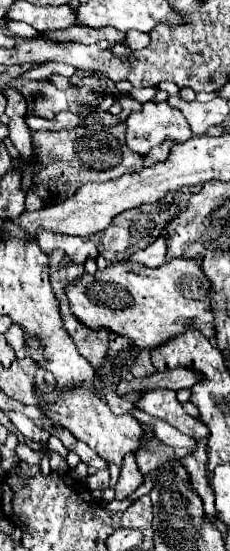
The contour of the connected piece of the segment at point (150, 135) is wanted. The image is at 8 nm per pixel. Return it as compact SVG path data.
M145 102L139 114L129 114L127 118L127 146L145 156L151 148L163 144L165 140L187 142L193 132L185 116L171 108L167 102Z

